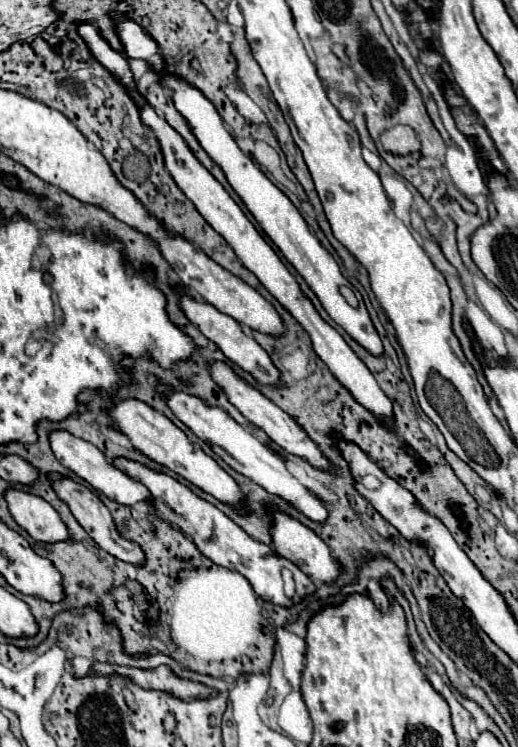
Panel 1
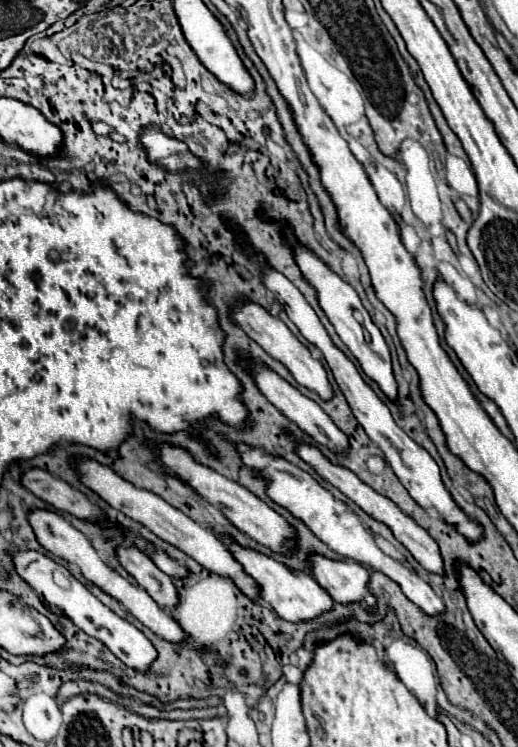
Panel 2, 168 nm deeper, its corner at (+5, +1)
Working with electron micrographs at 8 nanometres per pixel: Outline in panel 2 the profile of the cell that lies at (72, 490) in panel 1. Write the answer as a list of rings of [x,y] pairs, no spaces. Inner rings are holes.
[[[118,545],[116,547],[116,559],[138,581],[138,585],[148,591],[148,595],[158,605],[174,607],[178,603],[172,577],[168,577],[164,571],[160,571],[156,567],[156,563],[146,553],[136,549],[134,545],[128,545],[128,547]]]

